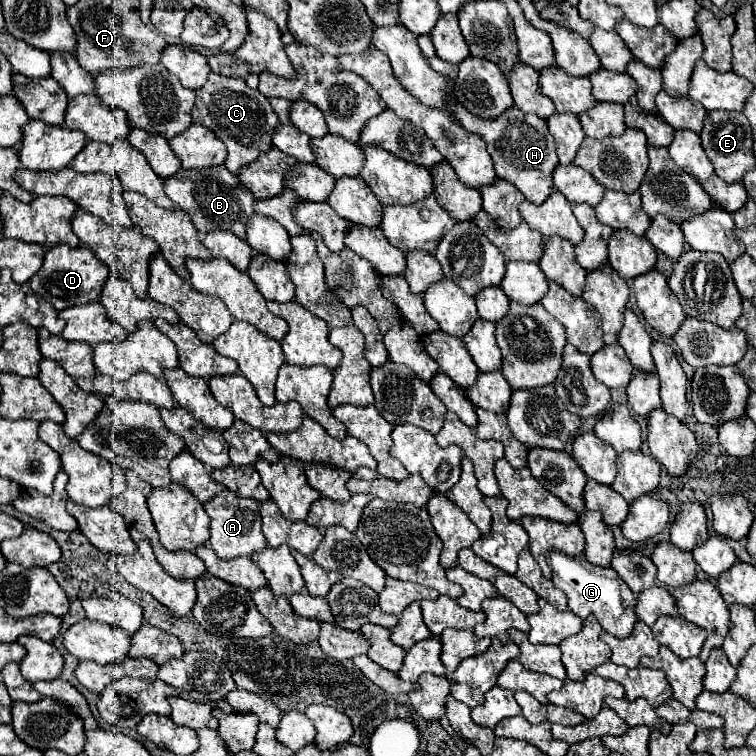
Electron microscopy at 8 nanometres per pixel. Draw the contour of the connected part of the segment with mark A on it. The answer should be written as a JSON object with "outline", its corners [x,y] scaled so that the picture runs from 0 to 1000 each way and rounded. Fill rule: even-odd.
{"outline":[[[298,648],[287,653],[287,659],[271,664],[269,672],[279,685],[279,725],[292,741],[332,735],[335,730],[348,728],[353,722],[353,712],[348,709],[348,701],[345,701],[345,680],[343,680],[340,664],[329,659],[319,659],[306,648]]]}

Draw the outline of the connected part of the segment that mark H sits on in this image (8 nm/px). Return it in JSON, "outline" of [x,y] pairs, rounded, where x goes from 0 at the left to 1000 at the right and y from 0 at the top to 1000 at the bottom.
{"outline":[[[604,135],[597,138],[597,146],[604,151],[618,175],[626,175],[639,183],[660,235],[684,246],[705,270],[718,270],[726,262],[726,257],[731,254],[731,225],[739,220],[739,209],[734,201],[734,185],[726,177],[721,159],[710,156],[708,151],[692,153],[689,146],[684,146],[681,140],[668,146],[668,151],[663,151],[652,161],[626,156],[626,151],[620,151]]]}

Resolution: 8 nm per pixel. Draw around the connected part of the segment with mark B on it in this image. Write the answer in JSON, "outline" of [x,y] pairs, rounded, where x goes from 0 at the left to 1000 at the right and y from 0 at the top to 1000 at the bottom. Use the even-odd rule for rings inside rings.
{"outline":[[[295,217],[269,225],[237,225],[231,233],[218,238],[218,254],[234,270],[234,275],[253,286],[266,310],[279,304],[303,304],[313,315],[324,317],[324,299],[337,283],[335,272],[340,270],[340,262]]]}

